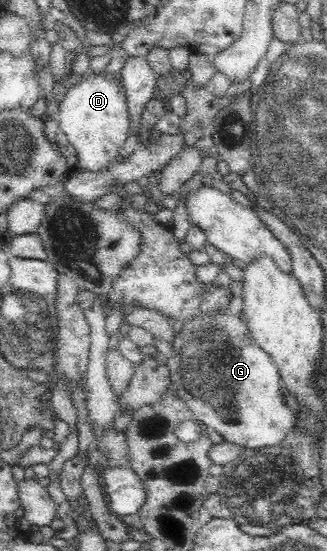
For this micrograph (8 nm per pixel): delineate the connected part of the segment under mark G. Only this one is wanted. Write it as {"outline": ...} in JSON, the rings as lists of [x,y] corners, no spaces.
{"outline":[[[232,296],[220,308],[197,313],[189,320],[180,320],[180,331],[172,335],[172,355],[167,364],[174,391],[184,399],[194,419],[222,436],[228,443],[242,449],[274,447],[284,441],[293,428],[295,415],[284,402],[284,383],[280,383],[279,367],[253,343],[247,322],[244,322],[243,298]]]}

